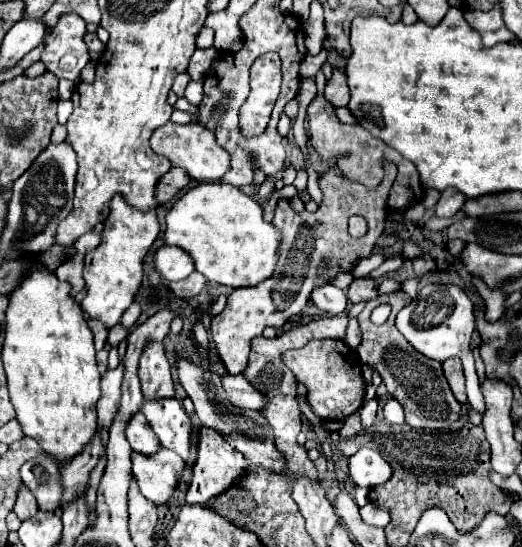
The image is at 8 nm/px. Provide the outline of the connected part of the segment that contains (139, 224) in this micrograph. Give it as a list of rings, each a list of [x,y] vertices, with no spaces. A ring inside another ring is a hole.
[[[120,195],[112,199],[108,219],[104,221],[100,245],[86,253],[83,267],[83,279],[88,293],[82,299],[82,309],[92,319],[102,321],[106,329],[118,325],[122,313],[134,303],[134,295],[142,283],[142,259],[154,243],[158,231],[160,223],[154,209],[136,211],[136,207],[124,203]]]

